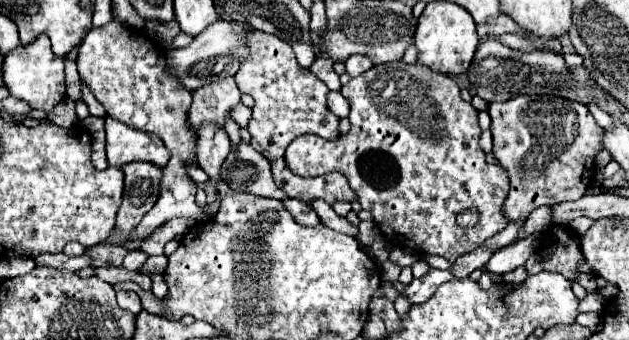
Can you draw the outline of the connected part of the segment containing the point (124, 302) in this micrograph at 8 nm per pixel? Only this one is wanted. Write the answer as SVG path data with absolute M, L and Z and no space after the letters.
M117 292L117 302L119 302L119 306L123 308L123 310L129 310L129 312L133 312L133 314L139 314L141 310L143 310L143 306L141 306L141 298L135 294L135 292Z

